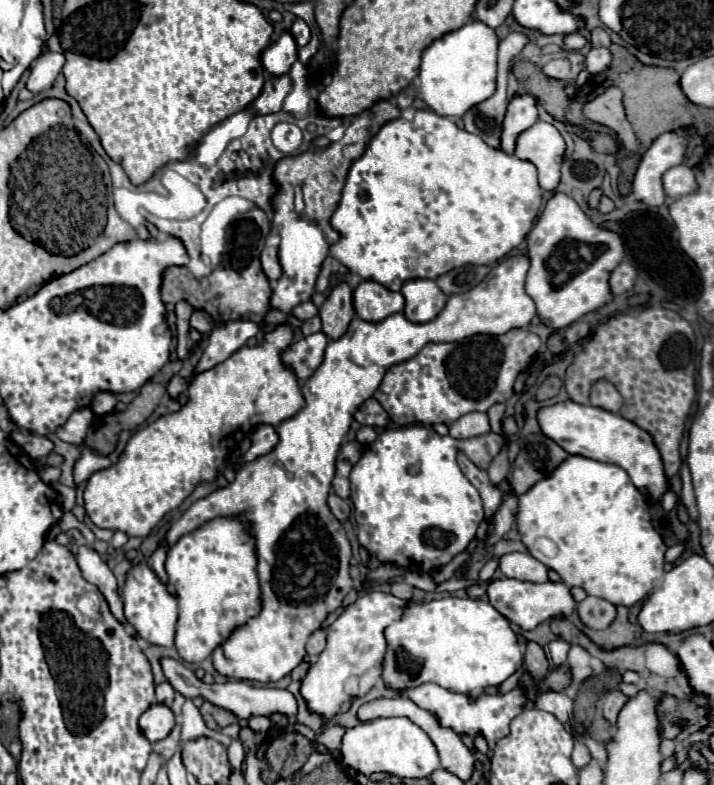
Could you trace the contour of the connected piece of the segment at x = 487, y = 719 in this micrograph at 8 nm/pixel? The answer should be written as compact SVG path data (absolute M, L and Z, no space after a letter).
M422 684L418 688L410 688L404 692L404 696L408 696L414 704L418 704L420 708L428 710L430 714L434 714L440 722L440 726L444 728L450 728L454 730L456 734L460 736L470 736L470 738L476 738L476 736L484 736L488 740L488 744L494 744L496 740L508 736L508 728L510 728L510 722L520 714L524 712L524 706L528 702L528 692L520 686L516 686L514 690L506 692L506 694L500 694L500 692L492 692L492 694L460 694L460 692L452 692L452 690L446 690L438 684Z

